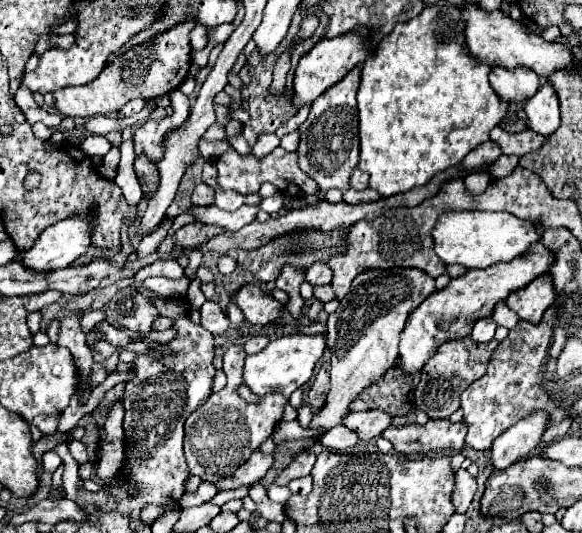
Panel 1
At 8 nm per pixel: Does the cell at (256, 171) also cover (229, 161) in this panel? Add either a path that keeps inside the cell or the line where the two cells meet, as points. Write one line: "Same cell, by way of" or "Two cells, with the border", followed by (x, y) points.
Same cell, by way of (243, 165)

